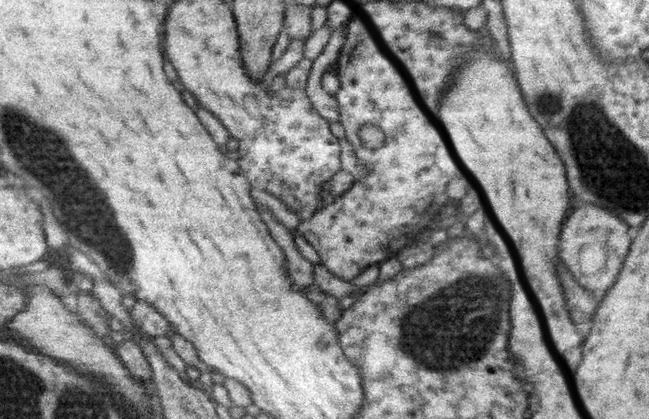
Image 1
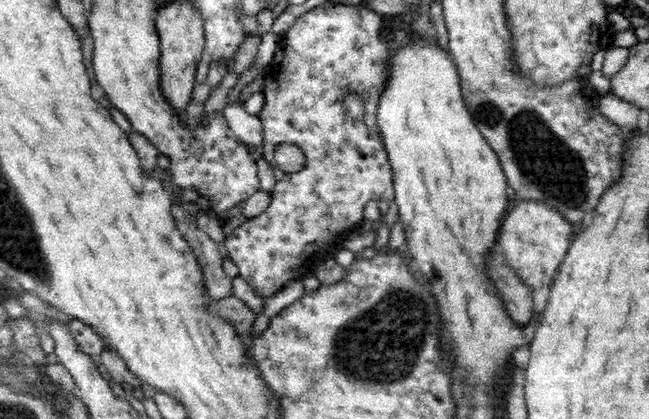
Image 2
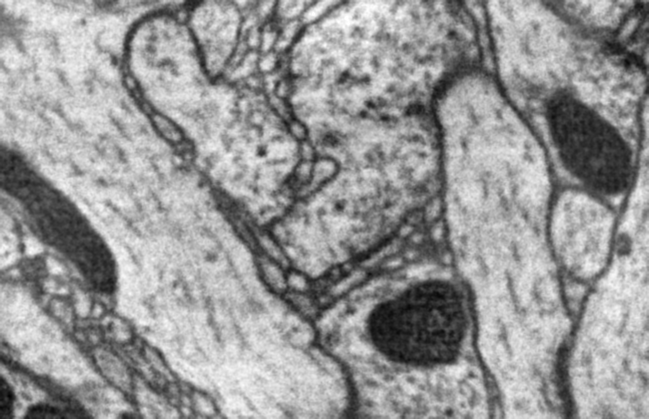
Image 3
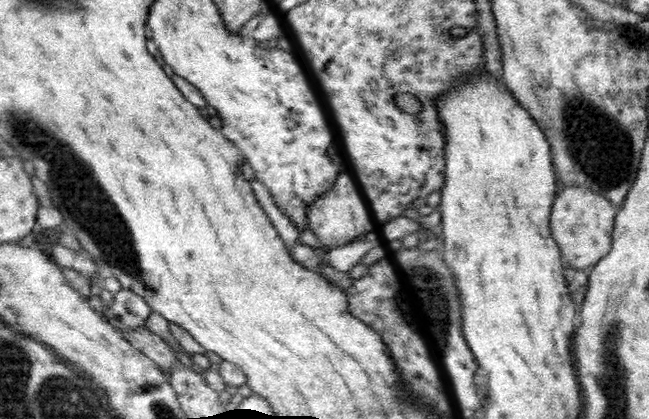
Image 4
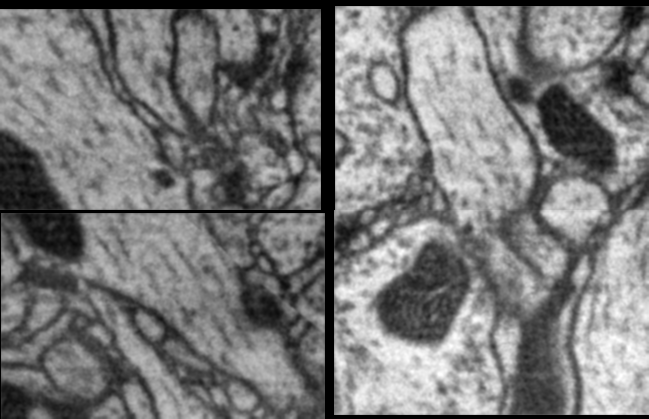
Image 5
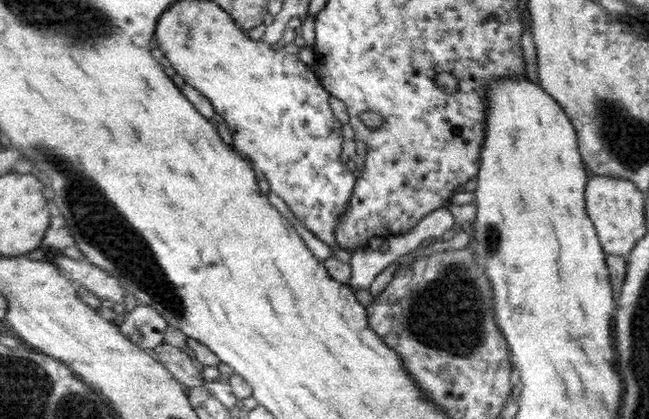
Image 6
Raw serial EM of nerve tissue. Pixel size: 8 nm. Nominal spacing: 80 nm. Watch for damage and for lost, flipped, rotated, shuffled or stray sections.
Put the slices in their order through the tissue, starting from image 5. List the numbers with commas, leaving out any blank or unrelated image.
5, 2, 1, 3, 4, 6

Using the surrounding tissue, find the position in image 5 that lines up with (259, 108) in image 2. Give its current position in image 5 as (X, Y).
(283, 102)

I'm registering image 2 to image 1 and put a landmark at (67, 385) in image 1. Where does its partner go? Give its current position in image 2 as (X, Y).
(0, 404)

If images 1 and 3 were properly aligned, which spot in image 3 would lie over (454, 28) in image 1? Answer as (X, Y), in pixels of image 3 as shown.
(434, 17)

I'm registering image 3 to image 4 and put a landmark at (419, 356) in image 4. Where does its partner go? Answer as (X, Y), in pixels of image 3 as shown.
(393, 380)

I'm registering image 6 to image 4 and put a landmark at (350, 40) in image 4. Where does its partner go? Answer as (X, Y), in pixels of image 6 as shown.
(394, 21)

